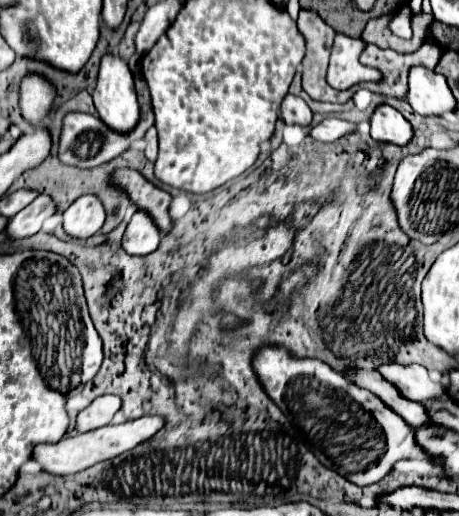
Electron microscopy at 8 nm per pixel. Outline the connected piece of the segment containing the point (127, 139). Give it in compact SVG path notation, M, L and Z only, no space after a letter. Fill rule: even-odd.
M136 77L136 93L140 97L140 121L138 121L136 129L130 131L128 135L120 135L120 133L110 131L100 119L94 119L88 113L68 113L62 119L62 133L60 133L60 143L58 143L58 159L62 163L66 163L66 165L90 169L90 167L96 167L96 165L112 161L114 157L118 157L120 153L124 153L132 141L142 139L144 133L154 125L154 113L152 113L152 105L150 105L150 93L148 93L146 81L142 77Z

